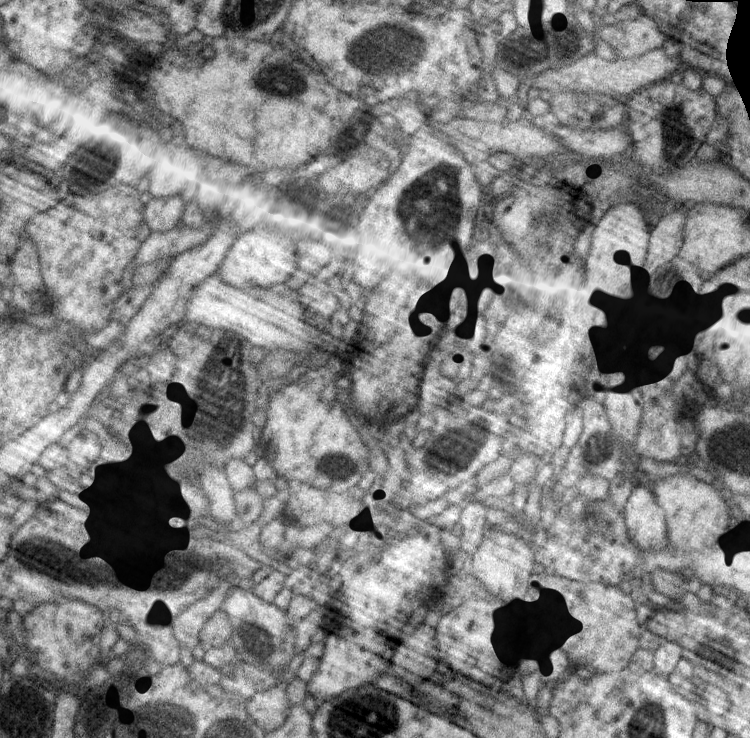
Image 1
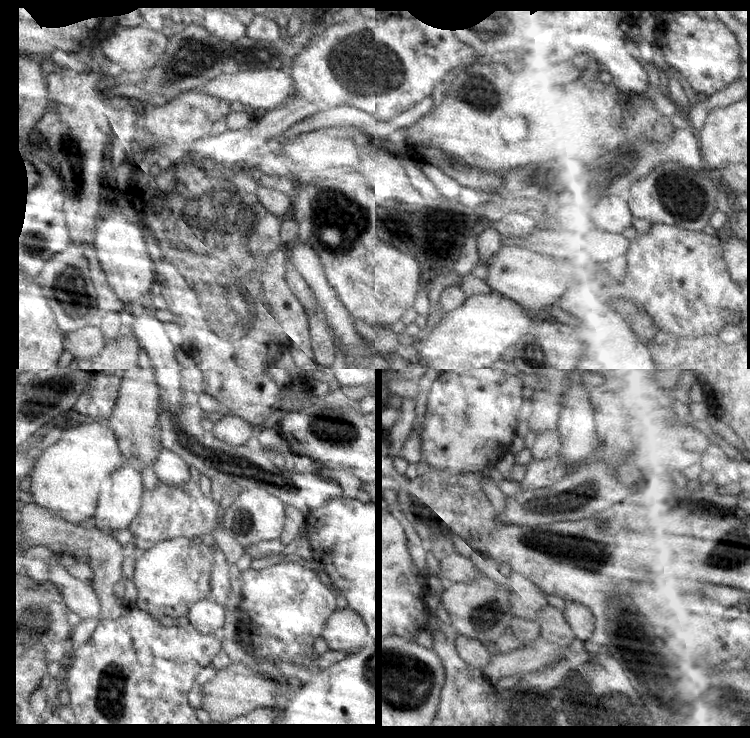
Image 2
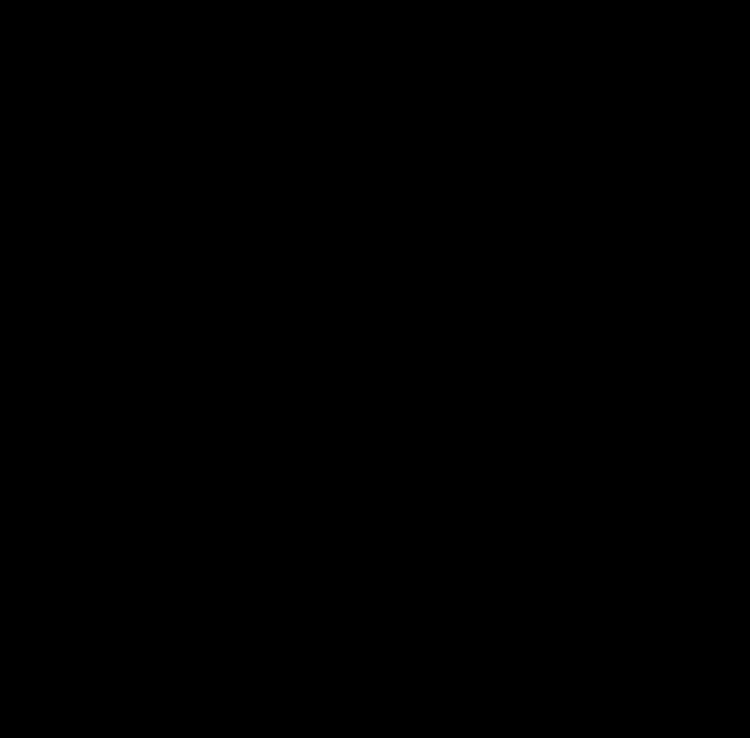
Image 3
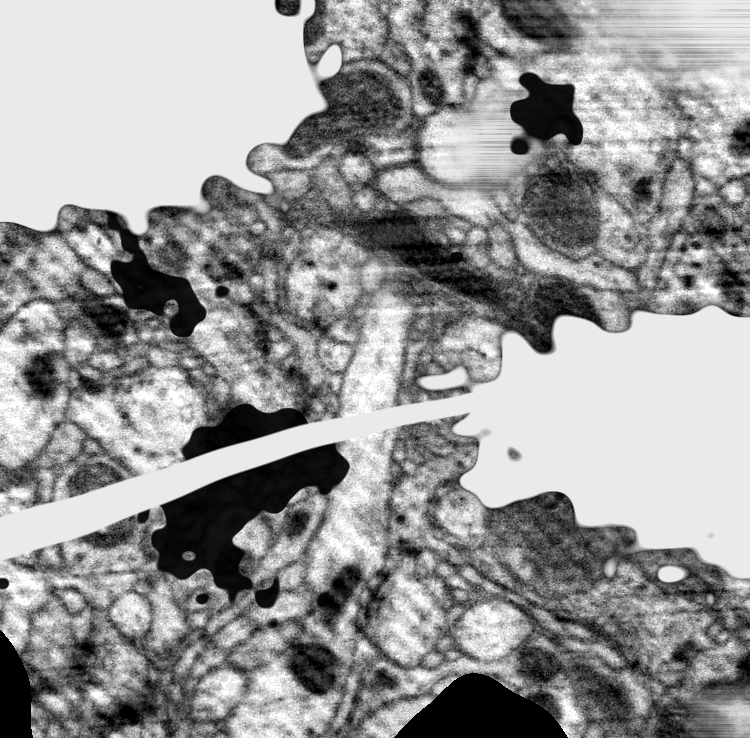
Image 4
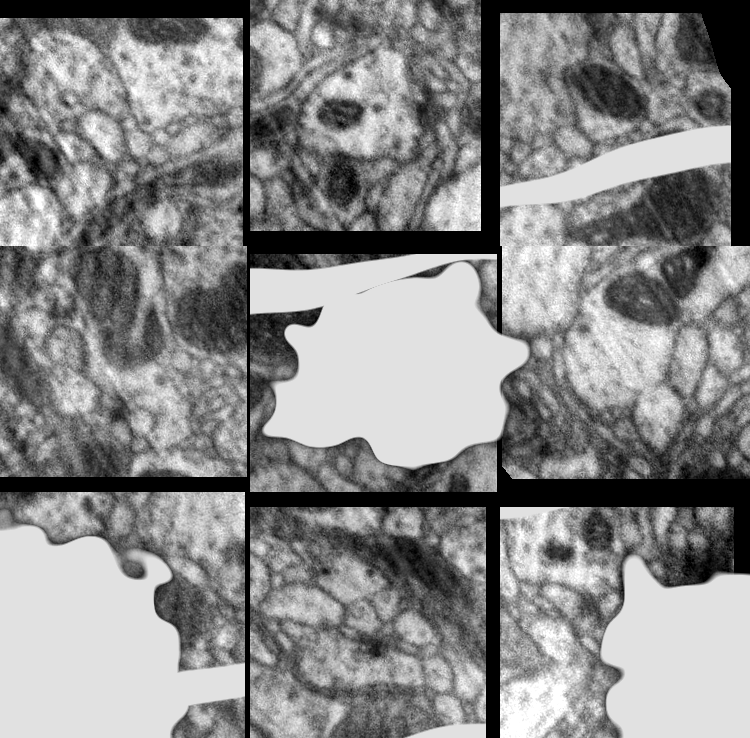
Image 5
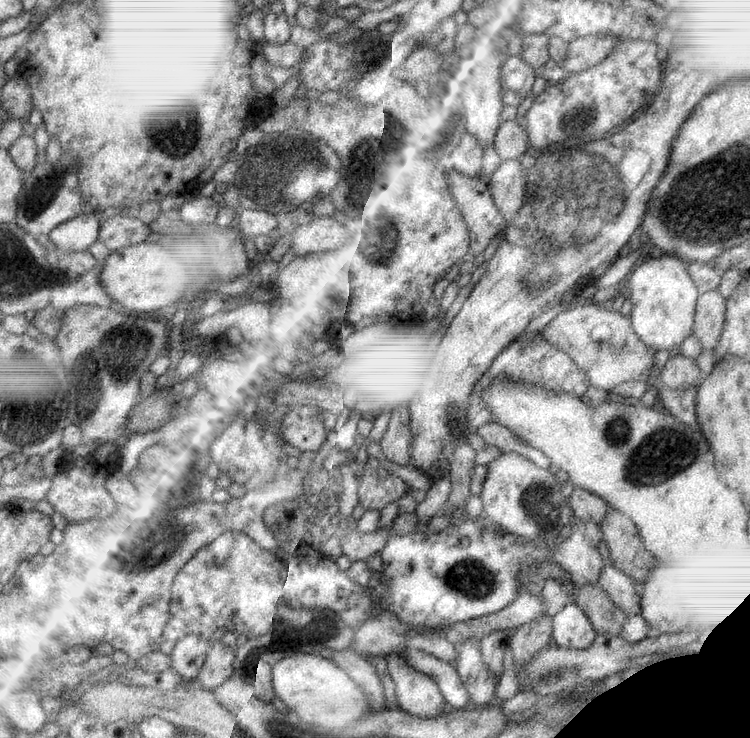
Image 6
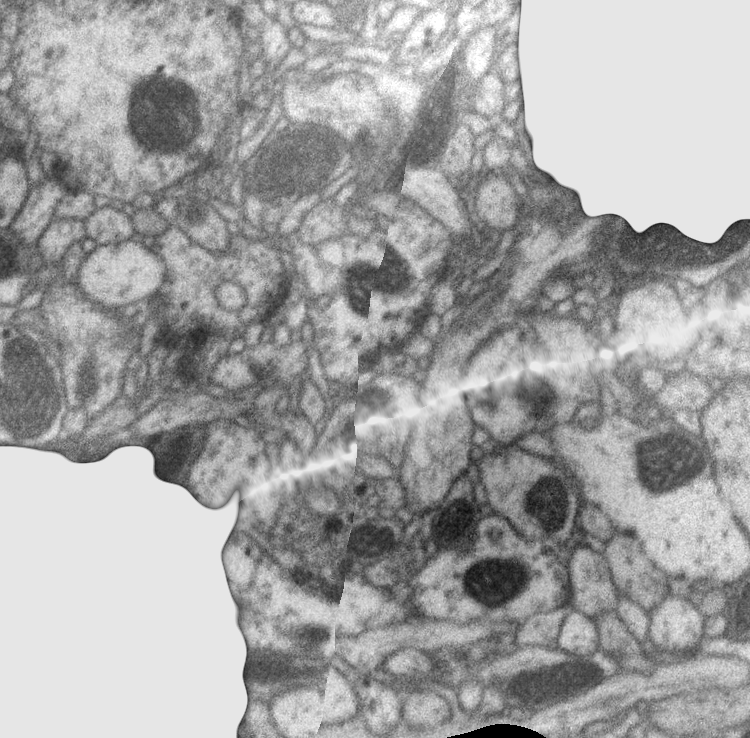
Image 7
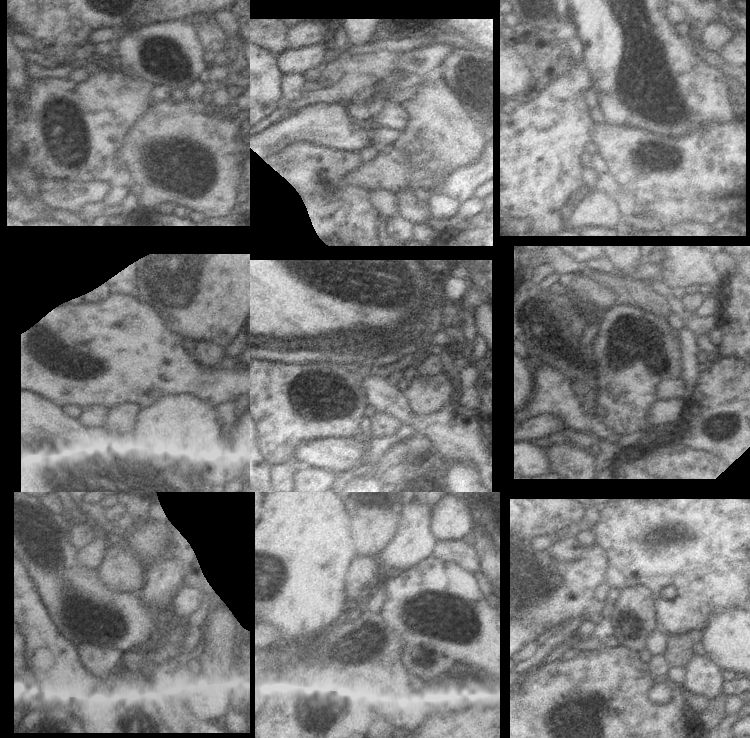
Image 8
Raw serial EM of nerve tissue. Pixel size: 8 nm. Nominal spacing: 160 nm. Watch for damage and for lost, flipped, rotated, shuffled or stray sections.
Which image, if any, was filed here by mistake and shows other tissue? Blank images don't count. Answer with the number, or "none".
none

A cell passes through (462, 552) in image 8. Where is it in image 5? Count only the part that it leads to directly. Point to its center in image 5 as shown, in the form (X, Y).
(280, 202)

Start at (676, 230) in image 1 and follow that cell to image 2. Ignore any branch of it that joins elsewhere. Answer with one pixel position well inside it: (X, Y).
(108, 302)

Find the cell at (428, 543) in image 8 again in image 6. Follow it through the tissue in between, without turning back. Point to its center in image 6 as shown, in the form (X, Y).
(578, 555)

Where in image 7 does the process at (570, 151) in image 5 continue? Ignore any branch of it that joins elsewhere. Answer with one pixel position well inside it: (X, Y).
(54, 244)

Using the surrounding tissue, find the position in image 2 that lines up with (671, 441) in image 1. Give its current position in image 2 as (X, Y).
(91, 401)

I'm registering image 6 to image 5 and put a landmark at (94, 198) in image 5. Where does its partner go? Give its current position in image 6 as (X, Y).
(223, 703)

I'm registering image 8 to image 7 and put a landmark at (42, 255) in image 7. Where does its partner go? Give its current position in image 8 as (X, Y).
(521, 432)

